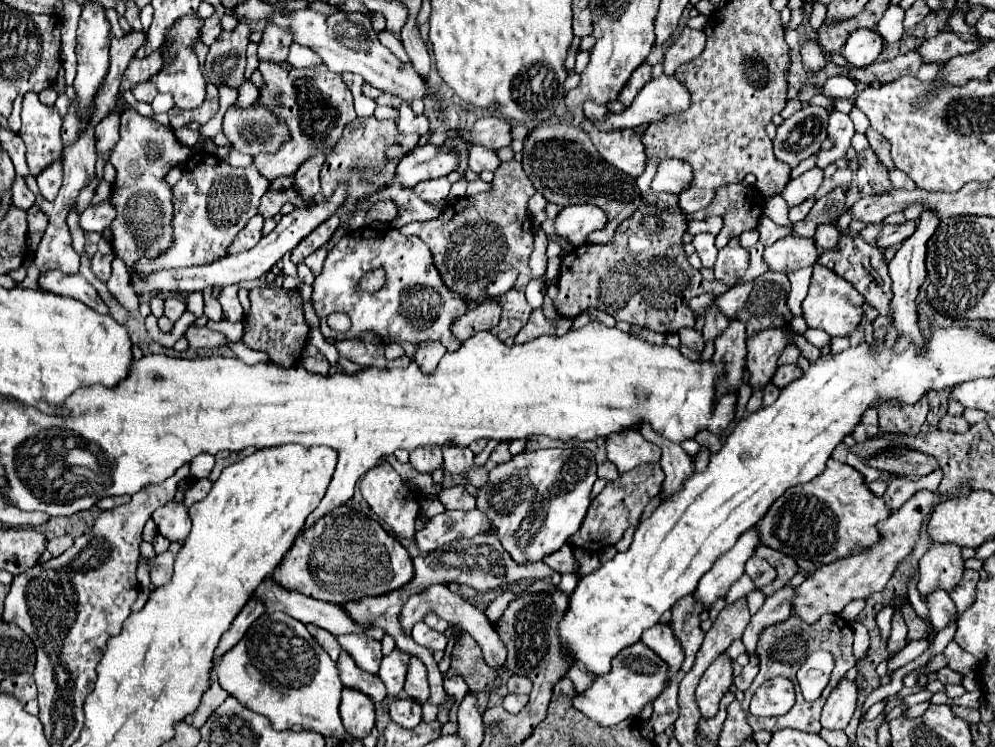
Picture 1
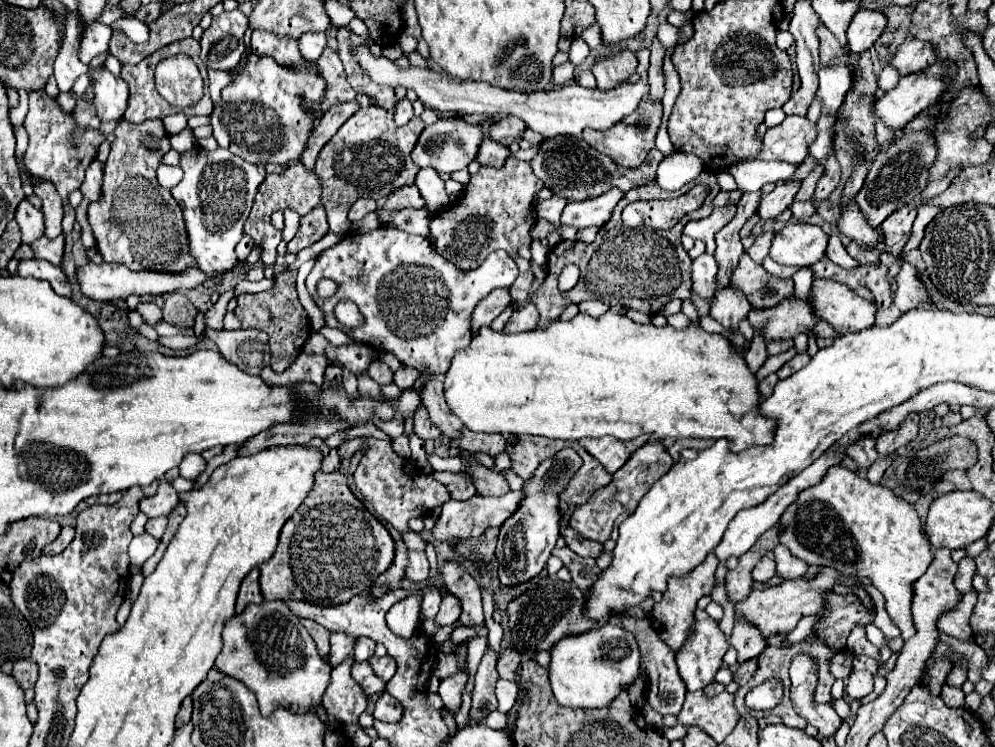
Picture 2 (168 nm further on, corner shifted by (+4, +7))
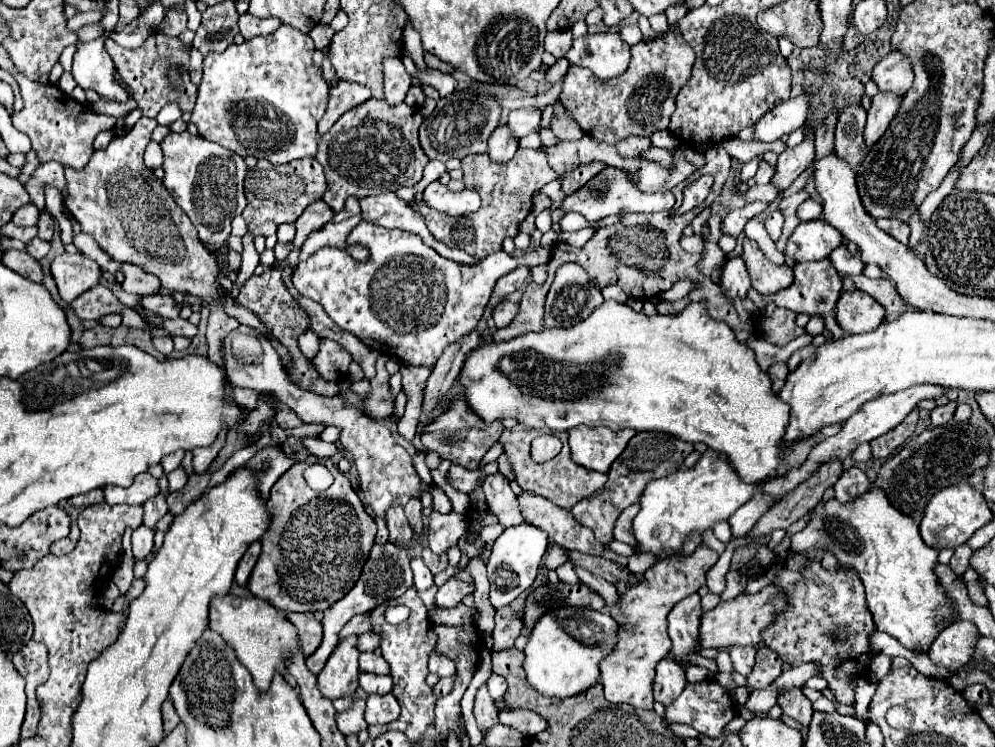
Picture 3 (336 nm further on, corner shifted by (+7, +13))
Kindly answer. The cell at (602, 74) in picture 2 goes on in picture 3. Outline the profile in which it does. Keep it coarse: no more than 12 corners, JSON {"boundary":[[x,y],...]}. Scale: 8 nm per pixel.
{"boundary":[[617,32],[575,38],[565,58],[609,80],[629,66]]}

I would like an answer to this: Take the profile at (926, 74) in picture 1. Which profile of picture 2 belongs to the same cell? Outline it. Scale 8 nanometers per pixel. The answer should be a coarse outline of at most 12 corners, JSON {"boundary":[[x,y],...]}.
{"boundary":[[886,66],[878,76],[878,86],[890,90],[900,80],[900,70]]}

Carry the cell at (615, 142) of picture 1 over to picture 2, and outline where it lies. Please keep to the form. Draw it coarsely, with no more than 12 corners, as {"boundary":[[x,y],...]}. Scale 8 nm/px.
{"boundary":[[646,96],[638,124],[606,132],[586,128],[584,140],[622,168],[638,168],[654,148],[662,104]]}

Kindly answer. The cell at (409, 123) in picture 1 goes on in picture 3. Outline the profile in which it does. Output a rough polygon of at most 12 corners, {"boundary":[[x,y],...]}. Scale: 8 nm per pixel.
{"boundary":[[401,58],[383,60],[385,100],[395,106],[411,86]]}

